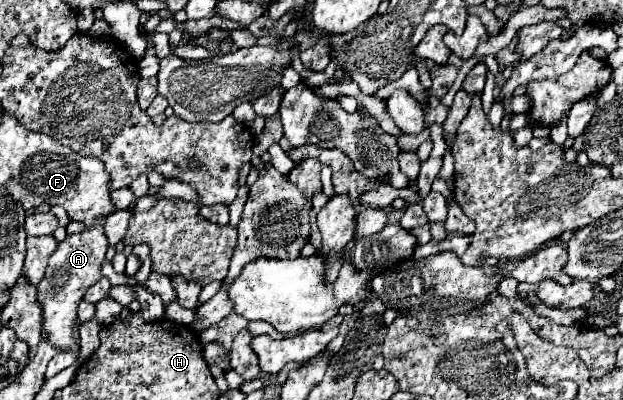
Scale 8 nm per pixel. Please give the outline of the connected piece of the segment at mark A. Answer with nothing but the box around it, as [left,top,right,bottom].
[37,216,109,348]

